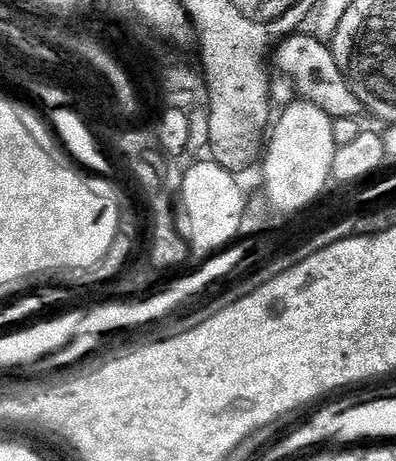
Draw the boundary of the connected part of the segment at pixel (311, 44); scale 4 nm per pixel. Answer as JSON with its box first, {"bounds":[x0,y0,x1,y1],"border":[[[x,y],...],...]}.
{"bounds":[274,32,362,120],"border":[[[301,32],[288,35],[275,47],[274,62],[281,75],[289,77],[296,85],[297,95],[305,102],[313,102],[322,112],[334,120],[337,118],[360,118],[362,107],[358,96],[348,83],[348,77],[338,68],[338,60],[332,55],[332,47],[327,41]]]}

